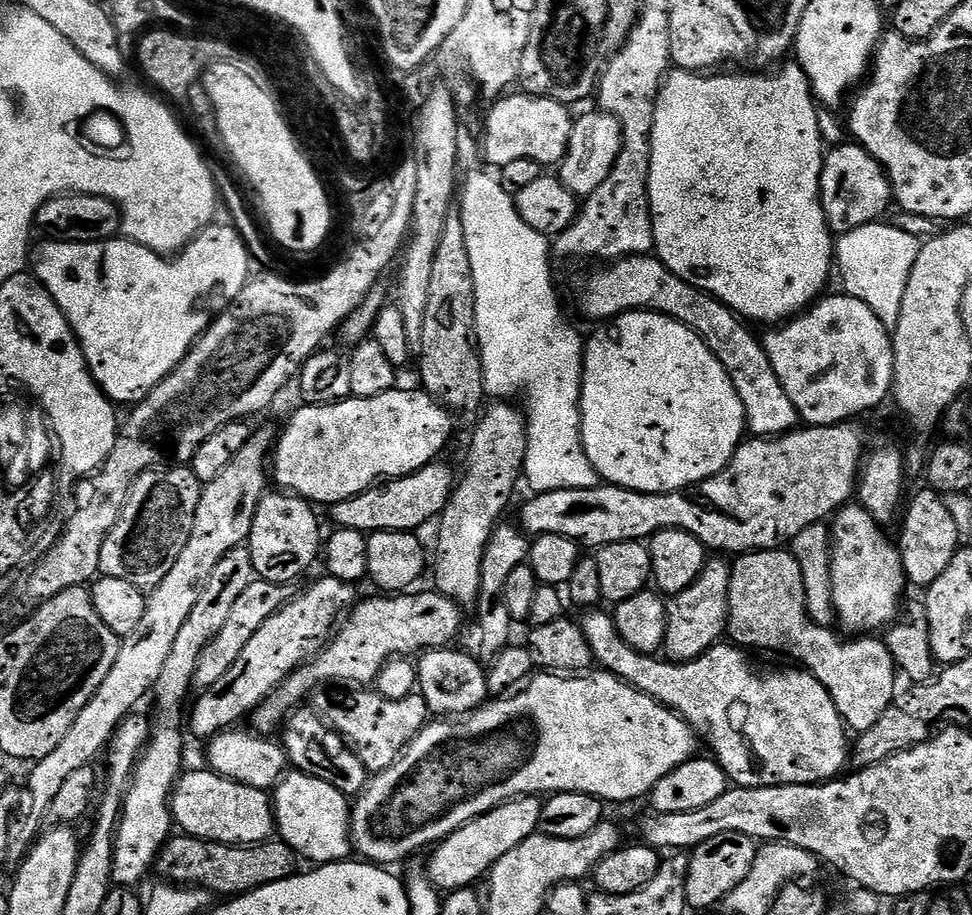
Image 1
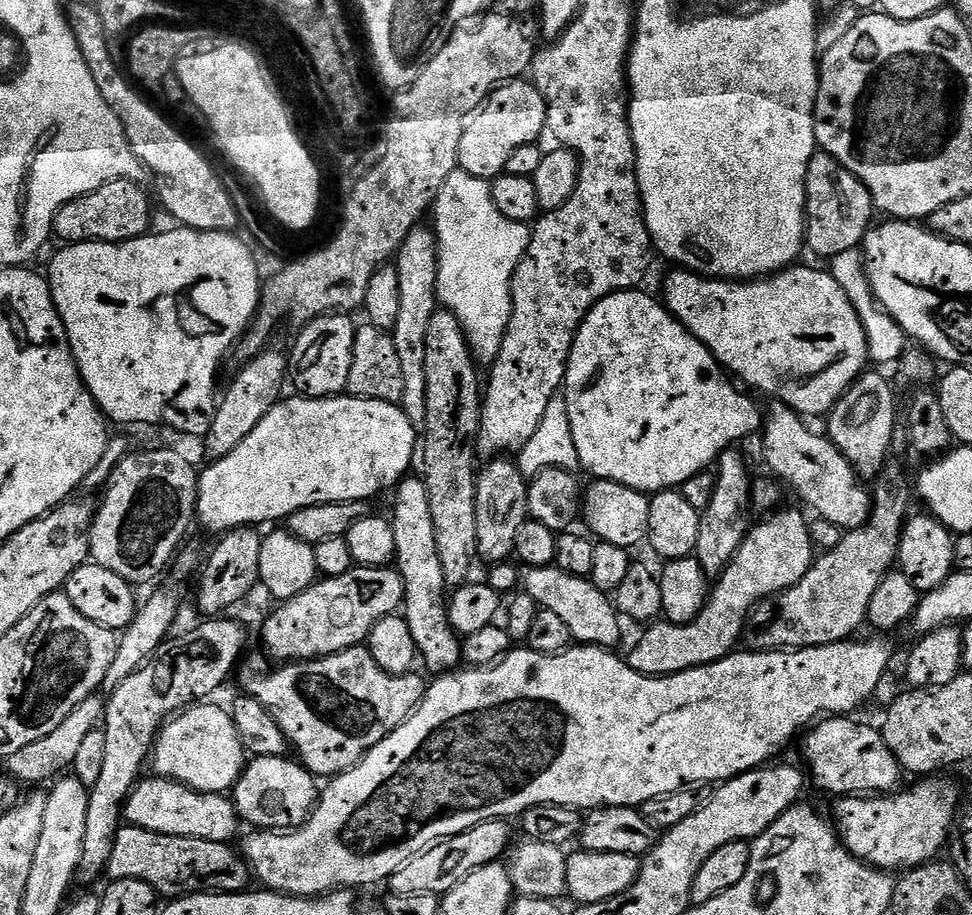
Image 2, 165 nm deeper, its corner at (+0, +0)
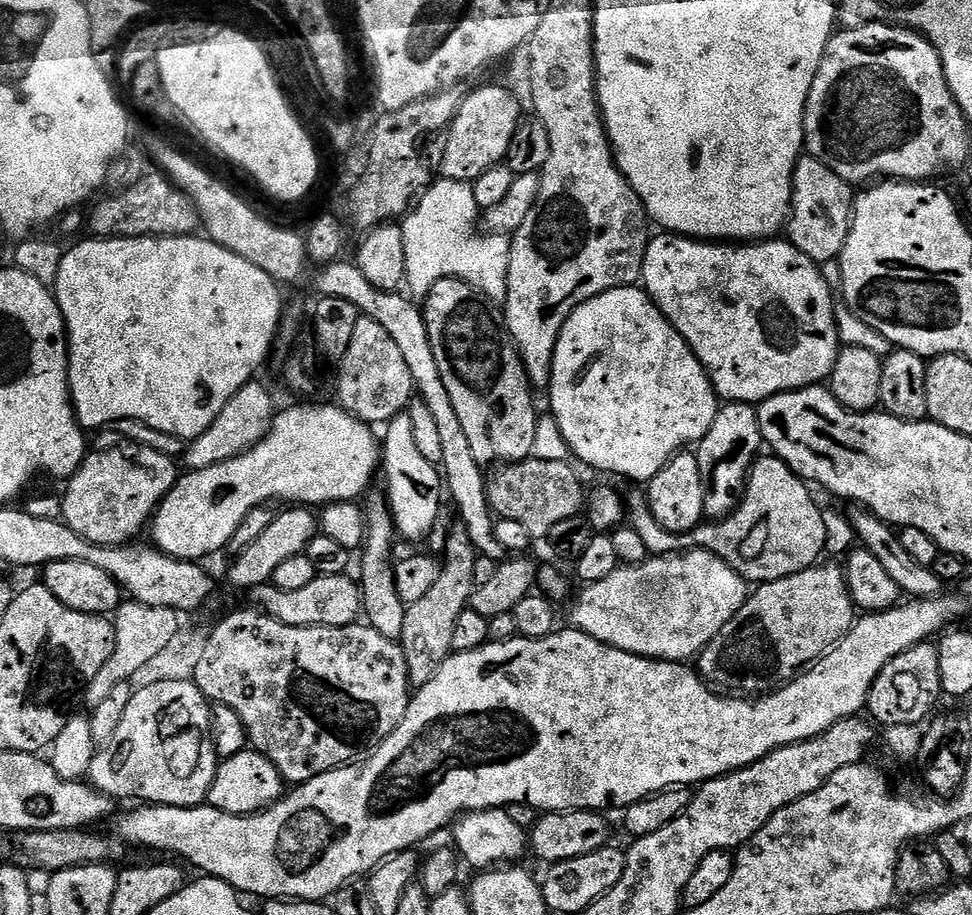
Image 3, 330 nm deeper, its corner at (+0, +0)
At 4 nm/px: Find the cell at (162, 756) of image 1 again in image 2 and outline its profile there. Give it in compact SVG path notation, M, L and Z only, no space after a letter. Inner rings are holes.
M255 527L233 528L221 535L216 549L206 556L200 580L200 608L208 618L216 618L231 604L244 600L252 592L252 587L260 584L260 559L264 536ZM208 564L208 565L207 565ZM204 572L204 577L203 576Z

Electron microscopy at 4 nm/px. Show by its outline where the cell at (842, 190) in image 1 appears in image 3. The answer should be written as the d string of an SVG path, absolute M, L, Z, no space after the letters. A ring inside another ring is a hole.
M801 155L792 175L792 210L786 225L787 239L814 263L821 266L827 266L831 260L833 263L846 246L852 225L853 203L853 185L838 178L830 166L818 162L813 156Z

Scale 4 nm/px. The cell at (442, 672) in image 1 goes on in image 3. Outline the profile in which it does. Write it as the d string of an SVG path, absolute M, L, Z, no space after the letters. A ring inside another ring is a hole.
M401 414L389 420L382 432L382 476L388 483L386 503L392 513L395 531L400 532L405 541L422 541L429 535L435 520L442 515L440 492L442 496L442 472L439 467L426 462L418 451L418 442L414 438L414 426L407 414Z

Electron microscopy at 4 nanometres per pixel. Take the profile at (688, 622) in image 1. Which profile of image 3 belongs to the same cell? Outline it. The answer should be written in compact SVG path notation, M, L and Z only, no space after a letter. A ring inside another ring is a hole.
M733 400L717 407L710 430L706 430L694 448L704 483L704 514L709 521L723 520L740 504L740 497L748 484L748 473L752 471L764 447L760 414L753 405Z

